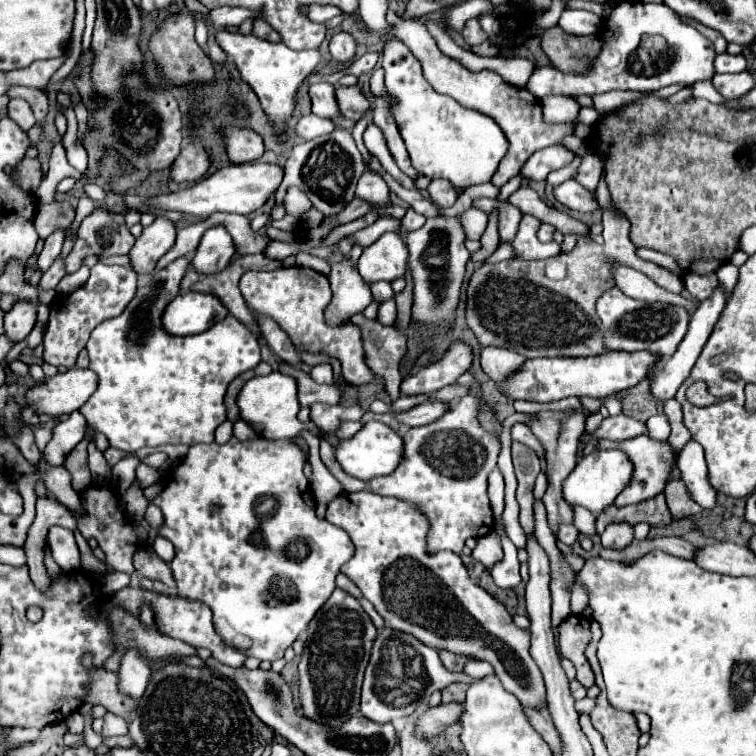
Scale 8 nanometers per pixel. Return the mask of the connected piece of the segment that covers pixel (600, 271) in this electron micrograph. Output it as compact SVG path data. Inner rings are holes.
M604 210L602 226L604 244L580 238L572 252L562 252L558 256L564 266L564 276L558 280L548 276L546 260L508 260L480 266L472 274L466 290L466 320L470 330L476 334L480 346L504 346L526 358L588 356L604 352L594 304L598 296L606 292L608 284L614 286L608 262L622 262L634 270L644 272L669 292L682 292L684 282L680 276L636 256L636 248L634 244L630 244L628 238L630 222L626 216ZM590 242L594 242L594 246L590 246Z

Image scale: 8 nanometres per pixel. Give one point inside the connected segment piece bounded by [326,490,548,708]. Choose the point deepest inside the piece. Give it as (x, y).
(431, 596)

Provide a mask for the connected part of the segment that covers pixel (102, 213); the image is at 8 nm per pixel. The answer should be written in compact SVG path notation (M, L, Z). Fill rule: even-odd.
M94 208L94 212L82 220L78 238L86 240L96 256L128 254L134 246L134 236L126 228L124 216L106 208Z

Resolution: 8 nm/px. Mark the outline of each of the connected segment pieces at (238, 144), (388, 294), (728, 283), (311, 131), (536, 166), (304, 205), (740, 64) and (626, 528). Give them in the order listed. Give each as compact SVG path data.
M226 128L228 134L228 158L238 162L252 162L264 154L262 138L248 128Z
M385 281L375 282L370 286L374 300L382 302L384 300L394 297L391 284Z
M722 264L720 268L718 268L718 272L716 272L716 276L718 276L718 280L720 280L720 284L724 286L724 290L726 290L726 294L730 296L730 292L732 292L732 288L734 288L734 284L736 284L736 280L738 280L738 268L732 264Z
M308 114L304 118L300 118L298 126L296 126L296 134L302 138L302 140L314 140L322 134L330 134L332 132L332 124L330 120L326 118L318 118L314 114Z
M548 146L542 148L538 152L534 152L528 162L522 168L522 176L530 178L530 180L546 180L546 176L552 170L564 168L566 164L570 164L574 160L574 152L562 146Z
M292 186L289 187L286 192L283 206L288 214L300 217L312 207L312 204L304 192L299 188Z
M724 52L724 54L716 56L714 66L716 66L716 72L744 72L746 70L746 58L742 54L732 56L732 54Z
M610 524L610 528L606 528L602 532L602 546L604 548L614 548L614 550L622 550L632 542L632 528L630 524Z

